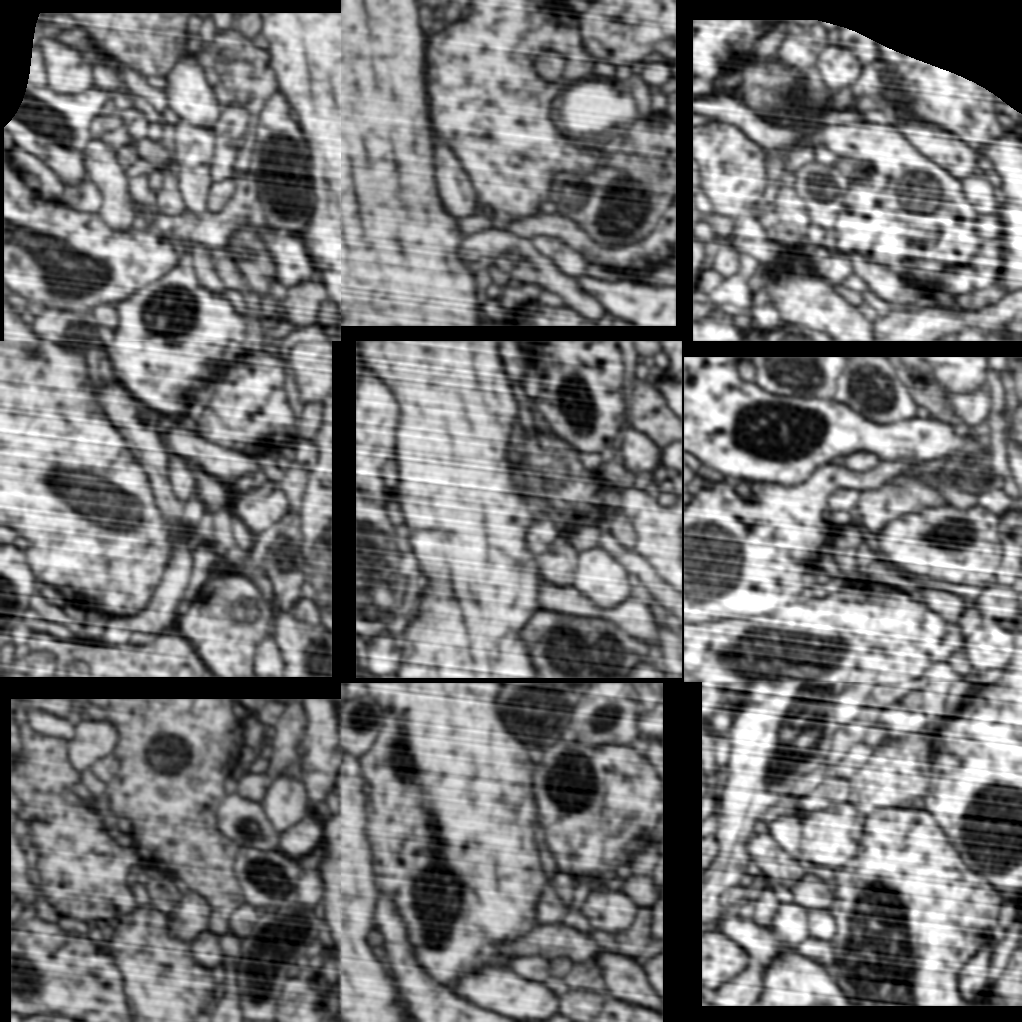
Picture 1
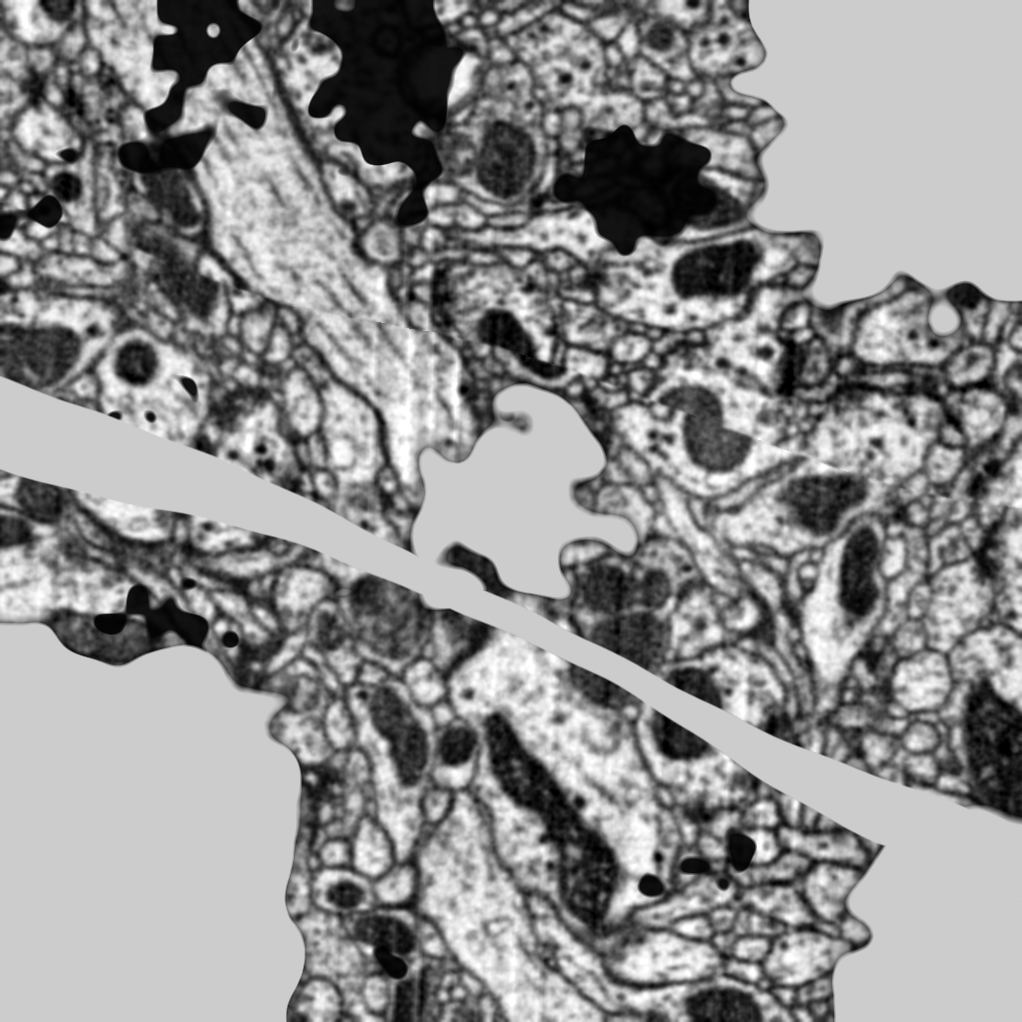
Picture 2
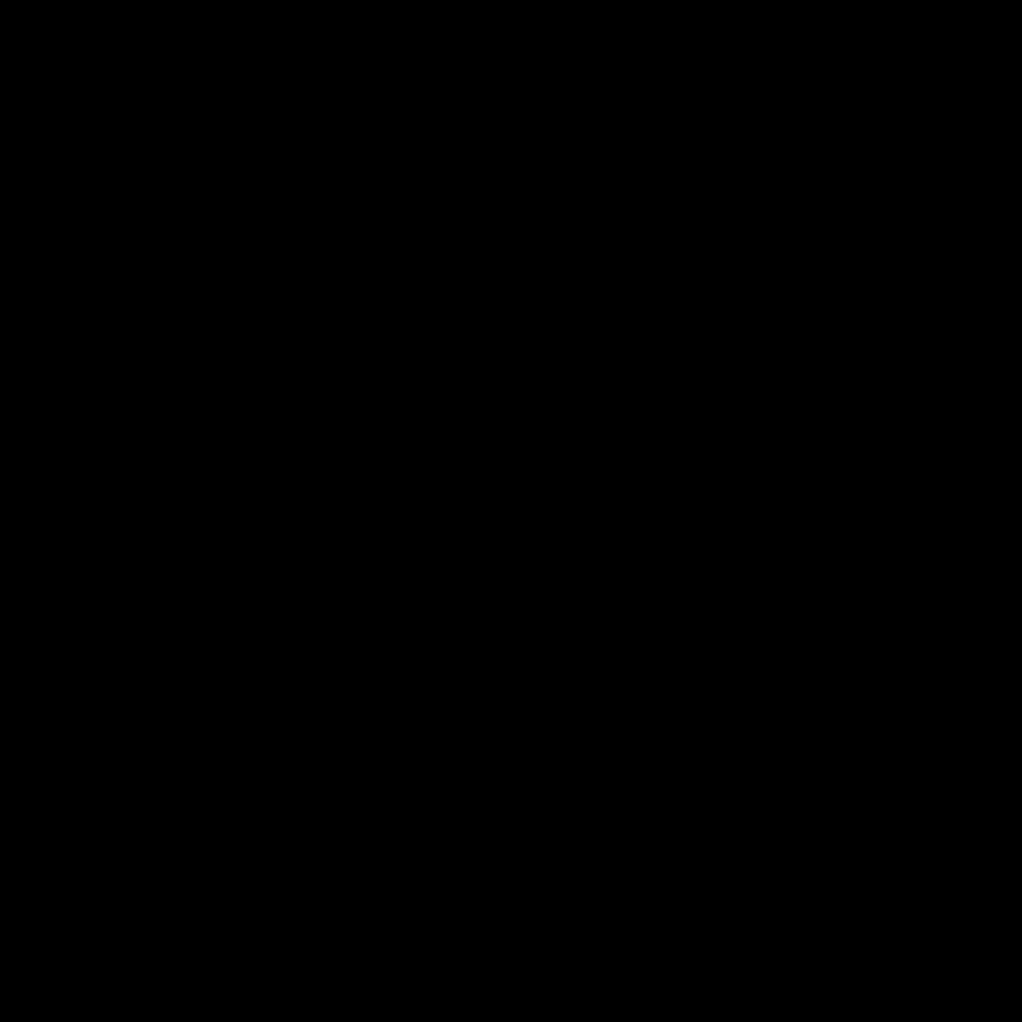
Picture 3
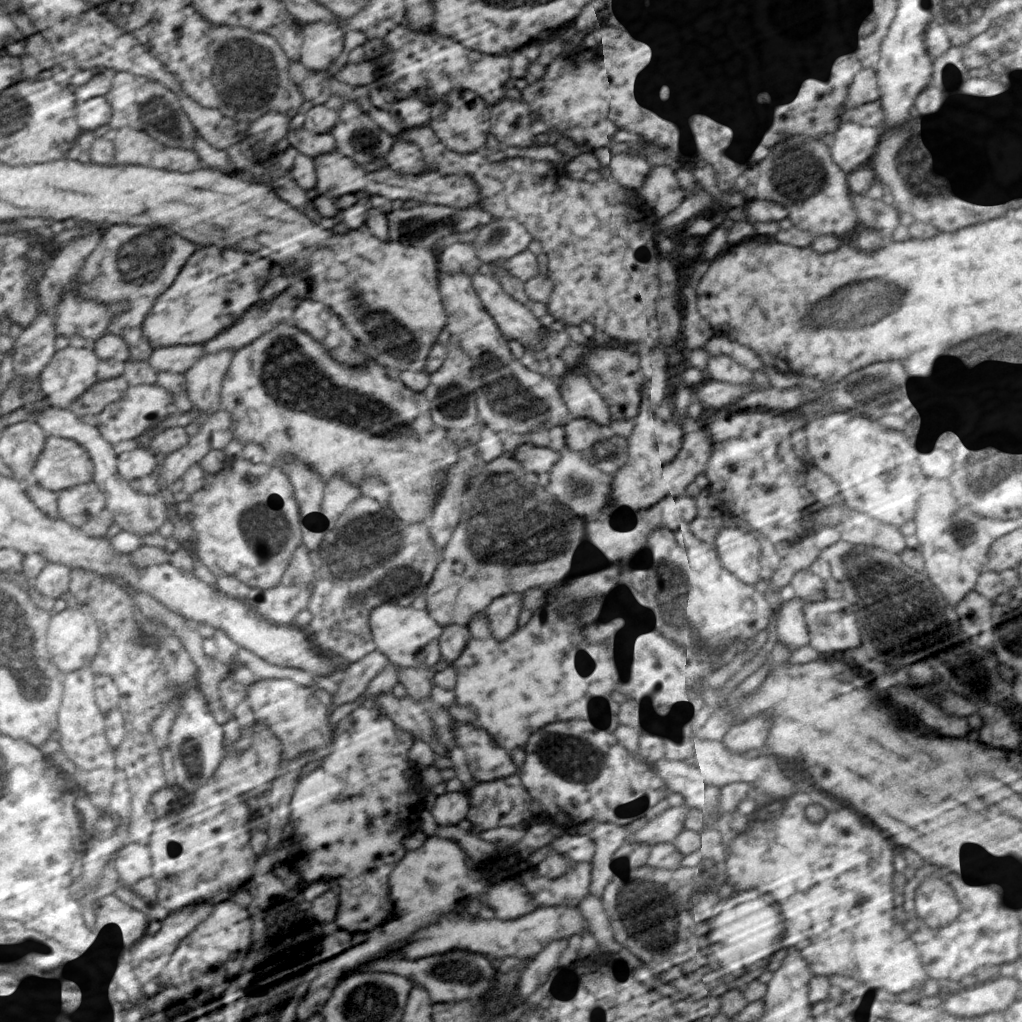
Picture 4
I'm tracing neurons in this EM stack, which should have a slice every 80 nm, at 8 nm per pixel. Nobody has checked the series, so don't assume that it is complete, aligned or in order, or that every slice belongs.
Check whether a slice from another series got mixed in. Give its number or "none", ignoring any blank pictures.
none

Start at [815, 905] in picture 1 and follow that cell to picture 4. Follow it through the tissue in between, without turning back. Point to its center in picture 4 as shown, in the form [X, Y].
[52, 583]

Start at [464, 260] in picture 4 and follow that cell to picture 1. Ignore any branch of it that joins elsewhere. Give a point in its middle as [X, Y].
[297, 844]

